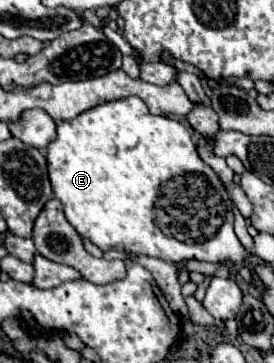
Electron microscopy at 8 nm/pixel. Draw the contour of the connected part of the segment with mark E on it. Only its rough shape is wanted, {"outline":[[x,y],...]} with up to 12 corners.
{"outline":[[136,98],[58,124],[48,176],[102,252],[242,264],[188,130]]}

